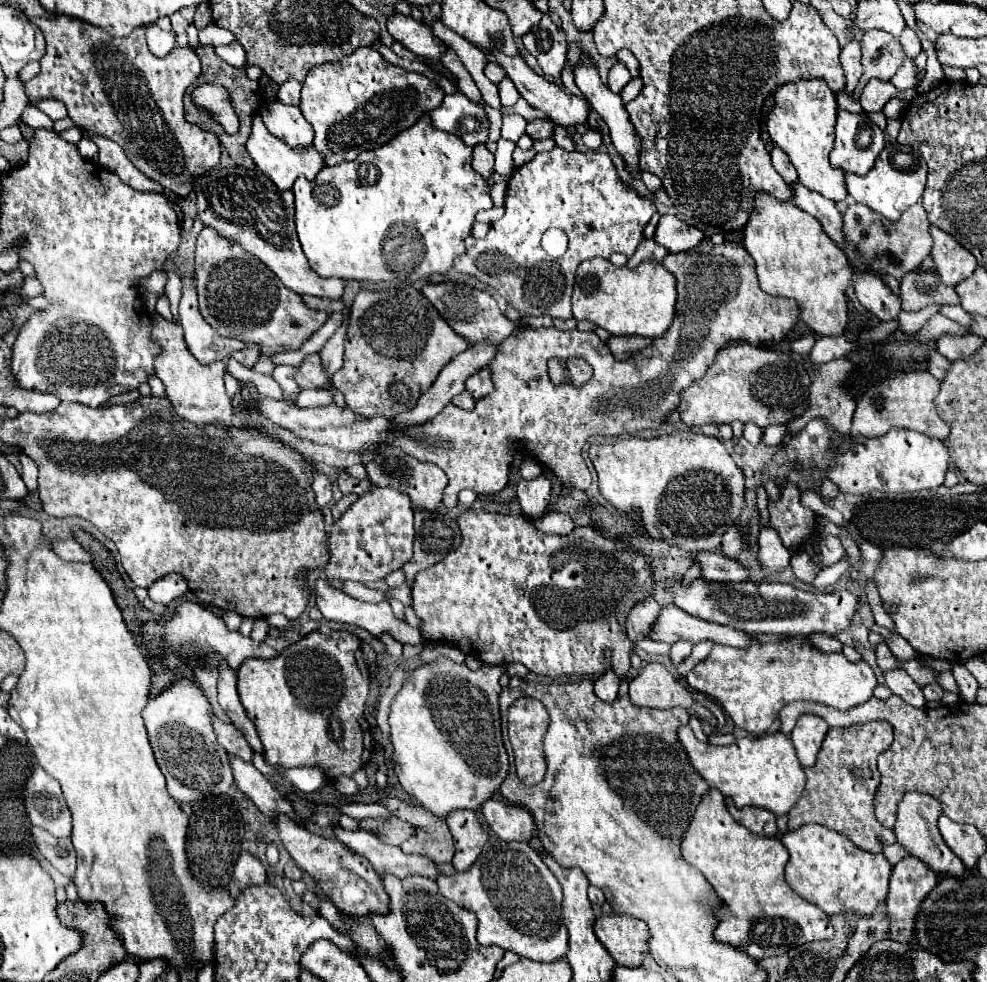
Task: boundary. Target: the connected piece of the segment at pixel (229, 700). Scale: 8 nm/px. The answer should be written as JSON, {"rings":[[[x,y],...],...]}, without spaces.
{"rings":[[[224,660],[220,662],[218,672],[220,672],[220,678],[218,678],[218,702],[220,702],[222,710],[228,714],[232,724],[244,734],[244,738],[248,740],[252,750],[262,752],[260,740],[256,736],[256,728],[250,722],[250,718],[246,716],[246,712],[242,710],[240,698],[236,694],[236,672],[232,668],[228,668],[228,664]]]}

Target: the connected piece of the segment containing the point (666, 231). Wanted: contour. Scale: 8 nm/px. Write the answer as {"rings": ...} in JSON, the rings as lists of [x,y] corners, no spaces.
{"rings":[[[668,214],[668,216],[662,216],[658,220],[658,226],[656,226],[656,232],[654,232],[654,242],[662,244],[668,252],[682,252],[682,250],[690,250],[694,248],[700,240],[704,238],[704,234],[686,224],[684,220]]]}

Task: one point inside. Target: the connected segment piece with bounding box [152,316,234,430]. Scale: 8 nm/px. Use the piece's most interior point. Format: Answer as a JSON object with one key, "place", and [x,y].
{"place":[197,393]}

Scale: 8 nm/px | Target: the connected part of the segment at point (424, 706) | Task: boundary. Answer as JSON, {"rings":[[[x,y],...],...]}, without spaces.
{"rings":[[[444,656],[430,664],[422,664],[408,674],[402,690],[396,694],[390,710],[390,740],[394,746],[394,772],[402,788],[428,812],[446,818],[452,810],[470,808],[478,810],[500,788],[508,774],[508,754],[500,734],[498,678],[504,666],[482,666],[472,672],[466,664],[456,664]]]}

